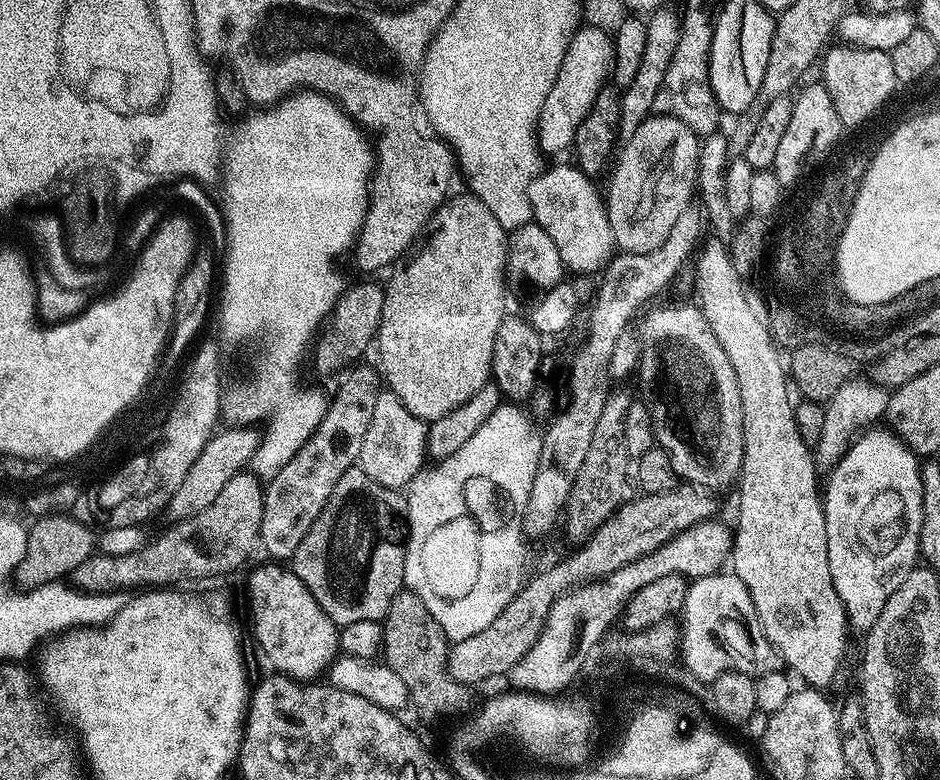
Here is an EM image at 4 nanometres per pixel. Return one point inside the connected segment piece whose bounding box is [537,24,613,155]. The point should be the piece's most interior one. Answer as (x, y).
(586, 67)

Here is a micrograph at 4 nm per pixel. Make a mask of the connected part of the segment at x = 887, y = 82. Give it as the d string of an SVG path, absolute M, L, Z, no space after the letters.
M851 46L829 47L823 53L822 65L824 64L824 77L822 83L834 101L834 110L838 110L838 118L845 129L856 128L864 124L872 115L877 115L880 100L886 98L892 100L898 85L894 78L894 65L890 63L887 52L882 50L866 50L865 48L854 48Z

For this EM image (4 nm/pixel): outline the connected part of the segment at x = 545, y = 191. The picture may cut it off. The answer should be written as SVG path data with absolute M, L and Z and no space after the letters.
M556 164L553 168L545 167L539 176L534 178L528 195L532 197L532 218L534 223L542 226L554 246L558 246L558 254L562 254L565 269L572 274L596 274L614 255L610 218L605 197L595 188L593 177L587 176L579 168L568 164Z

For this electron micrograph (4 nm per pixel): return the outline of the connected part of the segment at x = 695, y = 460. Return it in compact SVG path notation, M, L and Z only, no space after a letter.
M699 307L692 308L656 308L644 320L644 332L642 331L643 344L640 349L640 392L645 404L650 410L652 429L656 435L655 443L664 449L664 453L672 459L672 468L681 481L689 484L697 484L700 488L716 490L726 484L735 483L740 475L742 458L744 457L744 439L742 438L742 398L738 394L738 378L734 378L734 366L730 366L730 358L726 358L726 350L722 350L722 342L714 338L714 330L706 322L706 318L700 312Z

